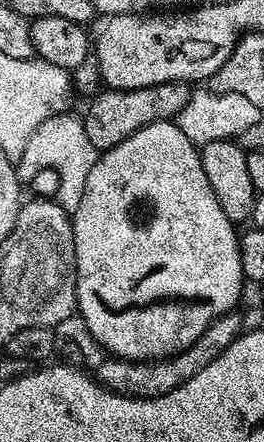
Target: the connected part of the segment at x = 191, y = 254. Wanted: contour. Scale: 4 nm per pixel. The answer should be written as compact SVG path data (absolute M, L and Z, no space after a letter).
M171 120L165 122L154 122L145 128L141 128L137 132L133 132L133 136L129 136L125 140L121 140L121 144L117 144L112 150L104 150L100 153L99 158L93 164L93 172L89 172L89 180L85 180L85 192L81 196L81 204L73 211L73 225L75 227L75 255L77 256L77 296L79 297L79 305L77 307L78 317L85 320L85 324L93 332L93 336L103 347L108 355L114 356L116 359L127 359L135 362L158 362L159 359L169 359L175 354L181 354L198 341L203 332L210 328L210 325L218 318L225 314L230 314L236 309L235 305L239 302L239 297L243 294L243 285L245 279L243 277L243 269L241 268L241 252L239 251L240 235L237 233L236 223L229 220L229 216L225 216L225 212L221 208L221 204L217 200L217 196L213 192L213 188L209 184L209 176L205 176L205 168L201 164L201 156L199 155L200 147L194 146L189 140L189 136L185 136L185 132L181 132L181 128Z

